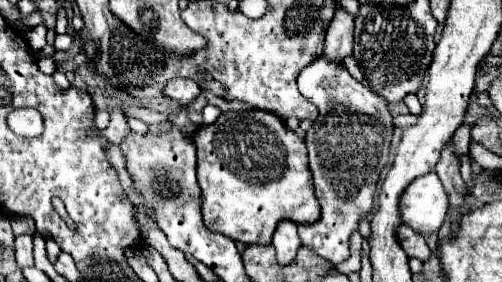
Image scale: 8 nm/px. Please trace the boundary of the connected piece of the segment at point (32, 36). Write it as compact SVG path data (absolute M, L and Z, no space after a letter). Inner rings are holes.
M37 25L37 27L31 27L29 31L27 31L27 43L31 45L31 49L35 49L35 51L39 51L39 49L43 49L45 47L45 33L47 33L47 29L45 29L45 25Z

